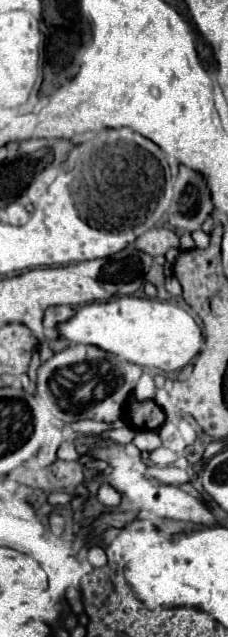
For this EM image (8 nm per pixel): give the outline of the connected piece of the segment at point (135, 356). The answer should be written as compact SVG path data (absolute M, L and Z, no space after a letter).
M135 296L79 306L69 320L57 324L57 334L69 344L93 344L127 362L163 372L187 366L197 356L203 342L201 328L183 308Z

